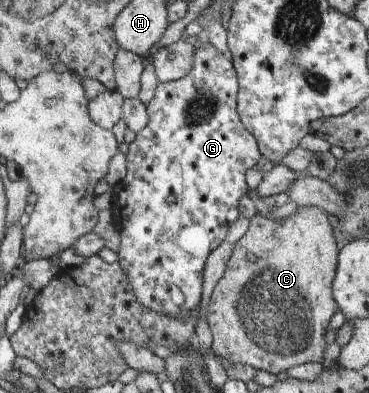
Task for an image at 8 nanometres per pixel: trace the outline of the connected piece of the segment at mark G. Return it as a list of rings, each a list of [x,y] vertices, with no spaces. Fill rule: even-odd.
[[[209,42],[202,47],[194,48],[194,62],[187,75],[175,81],[158,82],[151,101],[145,106],[148,115],[147,123],[141,131],[135,134],[134,140],[128,144],[128,150],[124,154],[126,173],[115,187],[115,199],[113,201],[115,207],[113,210],[114,225],[119,236],[118,250],[116,251],[118,256],[117,263],[125,271],[130,285],[133,286],[137,301],[147,306],[149,311],[155,310],[155,313],[164,313],[168,318],[185,322],[188,319],[187,314],[193,312],[195,307],[199,305],[201,277],[203,277],[205,260],[209,253],[225,239],[229,225],[237,219],[235,203],[241,199],[242,195],[247,193],[245,171],[259,161],[260,149],[258,145],[255,145],[256,139],[251,137],[251,133],[242,124],[242,120],[238,116],[237,93],[237,74],[234,72],[234,66],[230,58],[217,51]]]

